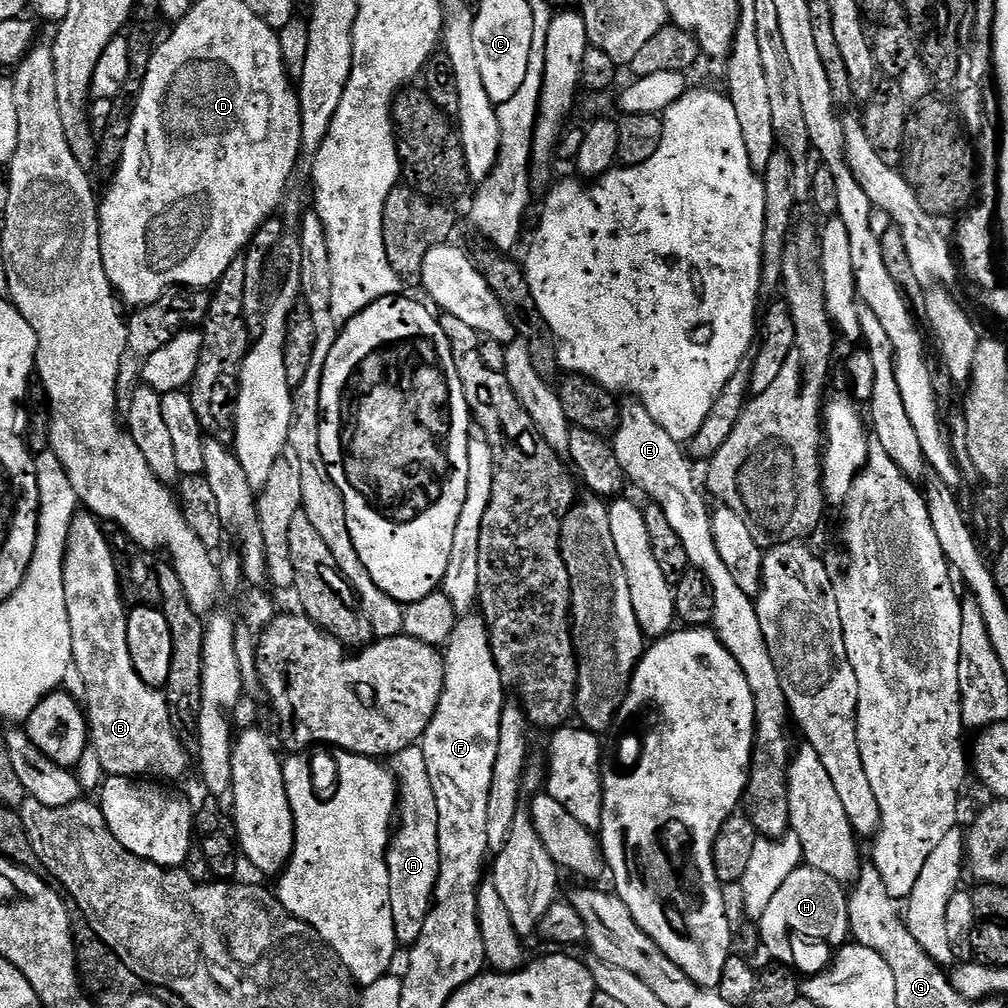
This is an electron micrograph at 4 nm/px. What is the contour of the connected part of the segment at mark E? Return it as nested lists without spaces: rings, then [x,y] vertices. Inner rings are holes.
[[[636,398],[629,400],[632,401],[625,401],[621,405],[620,424],[612,438],[615,456],[624,466],[627,479],[631,483],[639,481],[652,496],[650,498],[663,509],[666,518],[670,518],[670,526],[674,526],[674,532],[678,538],[682,538],[682,546],[686,546],[689,565],[704,572],[706,578],[710,578],[710,586],[714,586],[714,631],[730,650],[741,670],[748,673],[750,688],[756,698],[756,749],[752,752],[752,772],[748,776],[746,812],[761,837],[779,838],[790,828],[788,767],[794,751],[792,736],[788,733],[788,699],[782,690],[780,672],[772,660],[768,643],[764,641],[753,597],[742,592],[718,554],[710,505],[704,501],[705,493],[700,493],[696,486],[693,463],[687,451],[654,420],[643,401]]]

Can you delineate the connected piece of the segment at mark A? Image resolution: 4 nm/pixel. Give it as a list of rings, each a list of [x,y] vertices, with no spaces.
[[[413,746],[396,753],[394,771],[402,789],[398,796],[398,820],[404,825],[401,828],[399,825],[388,850],[392,912],[395,915],[397,941],[401,945],[411,946],[422,934],[424,923],[434,907],[436,883],[440,878],[440,839],[438,838],[440,815],[436,791],[432,788],[423,747]]]

